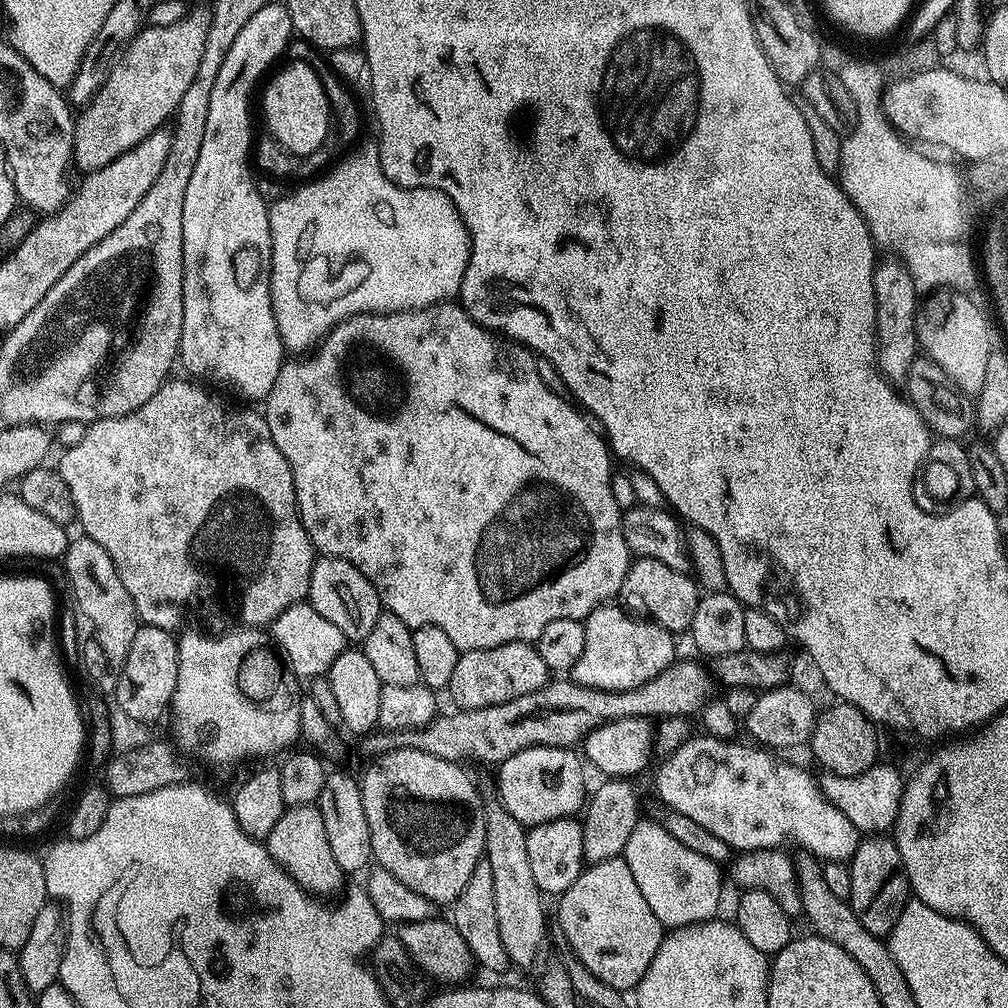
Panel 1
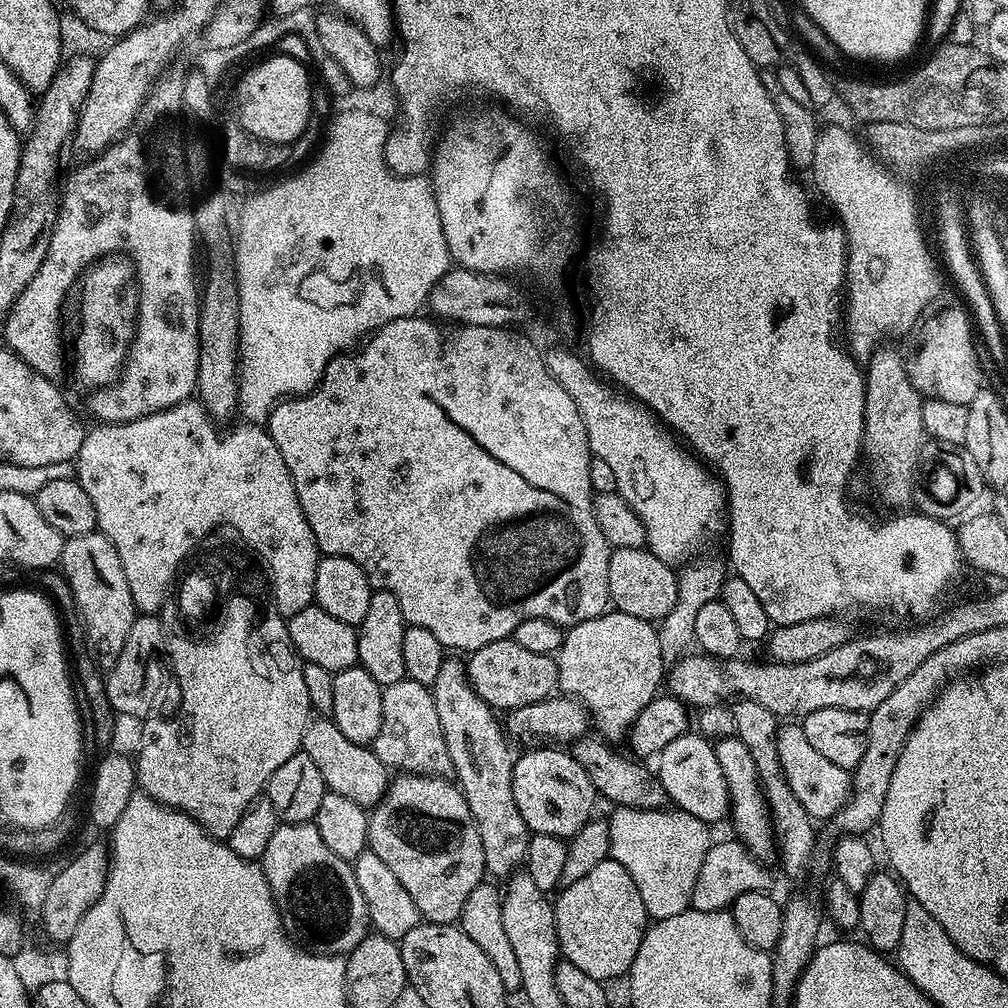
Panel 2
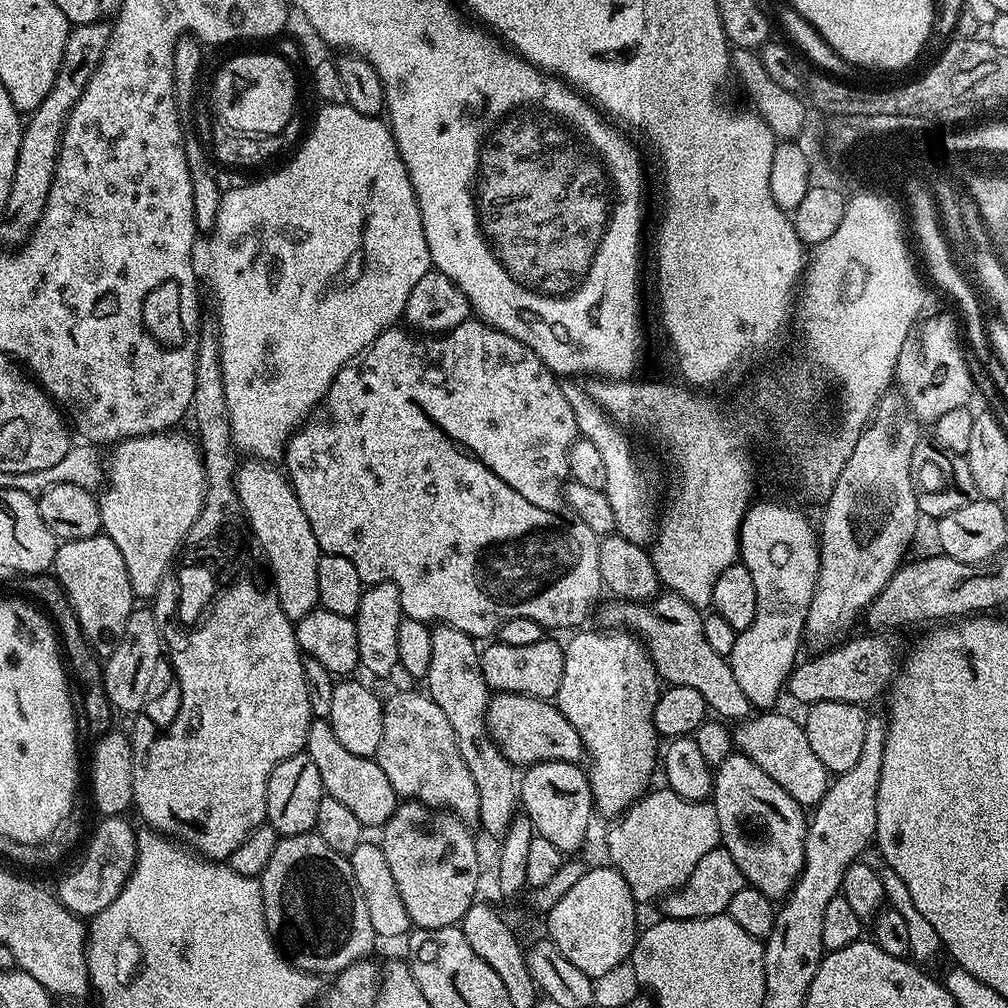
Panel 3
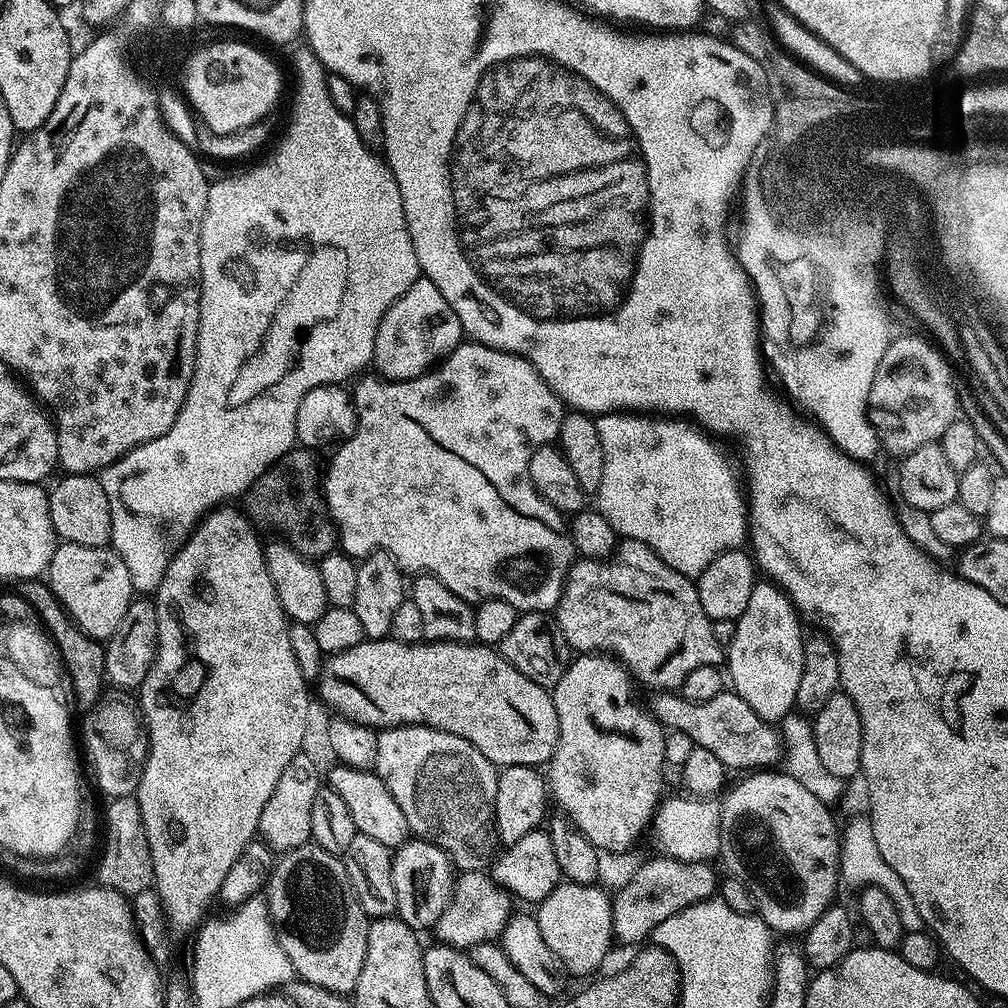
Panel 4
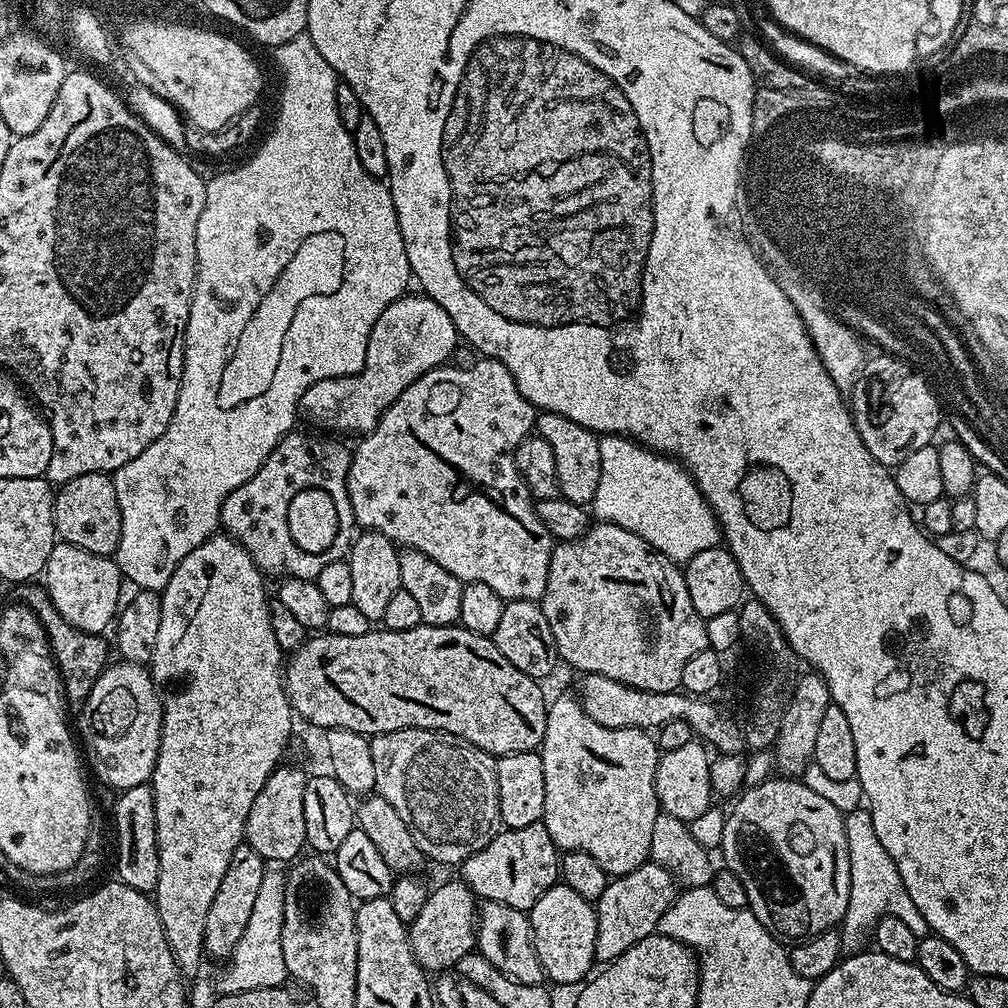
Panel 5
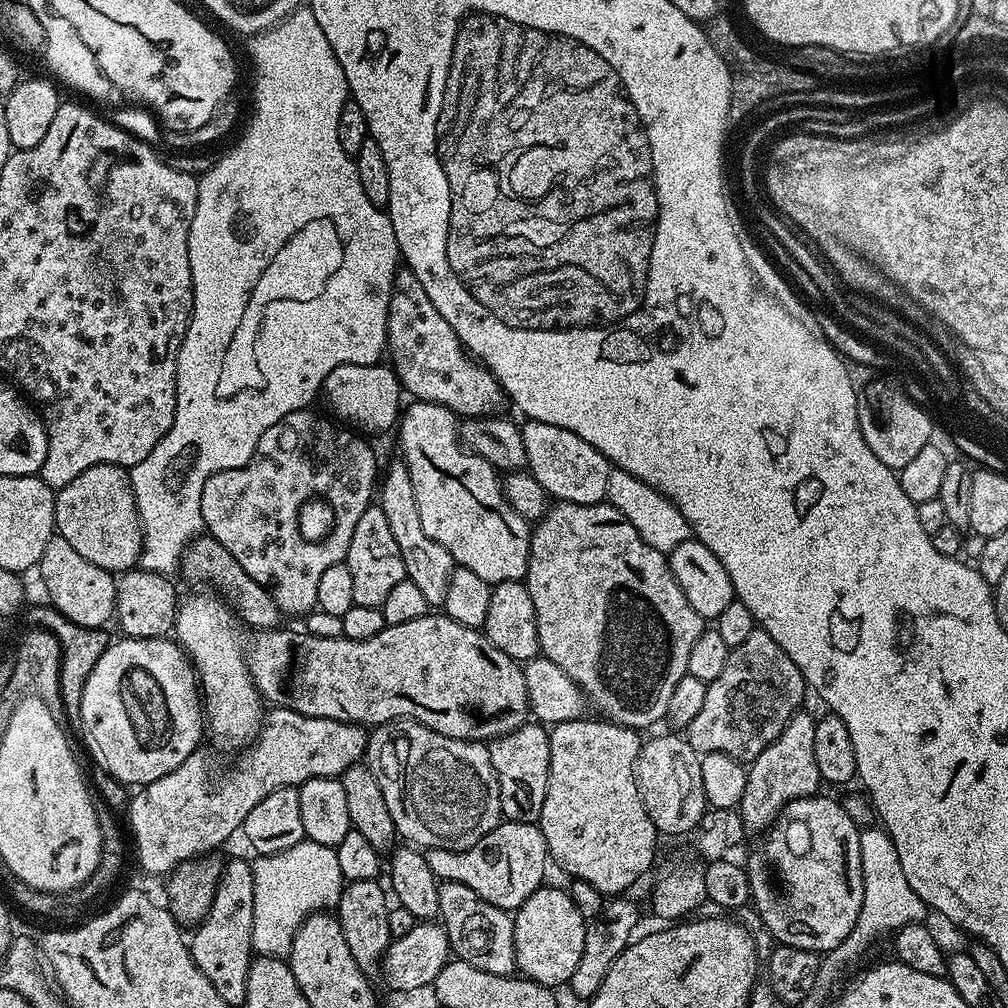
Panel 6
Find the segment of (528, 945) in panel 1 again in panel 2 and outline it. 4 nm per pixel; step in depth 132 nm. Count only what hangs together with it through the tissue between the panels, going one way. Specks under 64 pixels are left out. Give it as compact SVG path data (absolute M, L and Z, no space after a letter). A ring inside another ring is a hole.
M445 658L438 678L434 678L430 687L434 706L438 706L438 722L442 722L442 738L446 738L455 783L466 798L466 806L470 806L470 814L474 814L478 838L482 838L487 875L508 878L525 863L530 835L522 814L518 814L518 802L514 802L514 752L508 749L509 741L501 721L500 724L496 721L497 713L485 700L478 698L468 683L463 659Z

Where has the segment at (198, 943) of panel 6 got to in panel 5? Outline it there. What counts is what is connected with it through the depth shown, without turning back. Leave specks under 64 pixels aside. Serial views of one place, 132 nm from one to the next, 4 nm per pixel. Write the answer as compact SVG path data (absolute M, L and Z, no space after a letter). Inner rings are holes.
M247 846L234 850L234 858L230 858L230 866L226 866L226 874L218 885L218 894L214 894L214 902L210 902L210 914L206 914L206 930L204 931L204 951L221 962L232 955L234 946L242 938L248 925L250 914L254 914L254 902L258 898L258 886L262 886L262 878L266 871L266 861Z

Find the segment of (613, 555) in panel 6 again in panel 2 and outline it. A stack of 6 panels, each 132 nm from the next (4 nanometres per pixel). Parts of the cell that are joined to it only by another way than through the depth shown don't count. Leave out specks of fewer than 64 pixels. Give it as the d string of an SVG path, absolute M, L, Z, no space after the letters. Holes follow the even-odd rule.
M741 700L735 705L736 735L750 750L750 758L754 758L754 770L760 779L760 788L764 791L764 802L767 815L770 817L770 832L774 844L780 847L780 864L784 872L792 880L800 880L808 872L812 864L812 855L816 852L816 828L812 816L806 814L806 806L798 802L798 794L790 790L790 782L786 782L786 774L782 770L782 762L778 756L778 718L770 710L758 706L758 702Z

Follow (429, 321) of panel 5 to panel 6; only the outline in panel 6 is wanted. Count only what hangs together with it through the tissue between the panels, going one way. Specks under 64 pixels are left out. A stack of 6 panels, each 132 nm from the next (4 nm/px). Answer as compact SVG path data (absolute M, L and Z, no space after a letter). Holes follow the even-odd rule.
M384 362L366 366L343 364L339 370L326 374L322 400L323 396L324 404L329 408L327 411L339 423L369 437L376 436L379 432L388 432L391 428L393 431L402 415L400 380Z

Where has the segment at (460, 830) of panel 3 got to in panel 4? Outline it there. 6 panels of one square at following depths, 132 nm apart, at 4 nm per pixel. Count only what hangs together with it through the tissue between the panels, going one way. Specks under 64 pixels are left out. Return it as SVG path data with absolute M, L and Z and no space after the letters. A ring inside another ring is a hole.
M419 838L405 840L395 849L392 857L396 915L417 930L435 929L438 918L442 918L446 906L452 900L457 875L451 858L438 845Z

